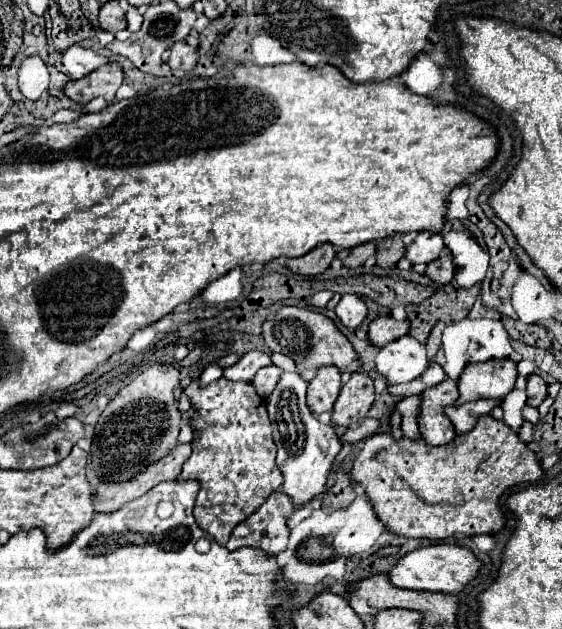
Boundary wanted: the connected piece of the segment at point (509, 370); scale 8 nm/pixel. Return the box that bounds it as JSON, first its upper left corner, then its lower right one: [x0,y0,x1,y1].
[456,358,516,404]

